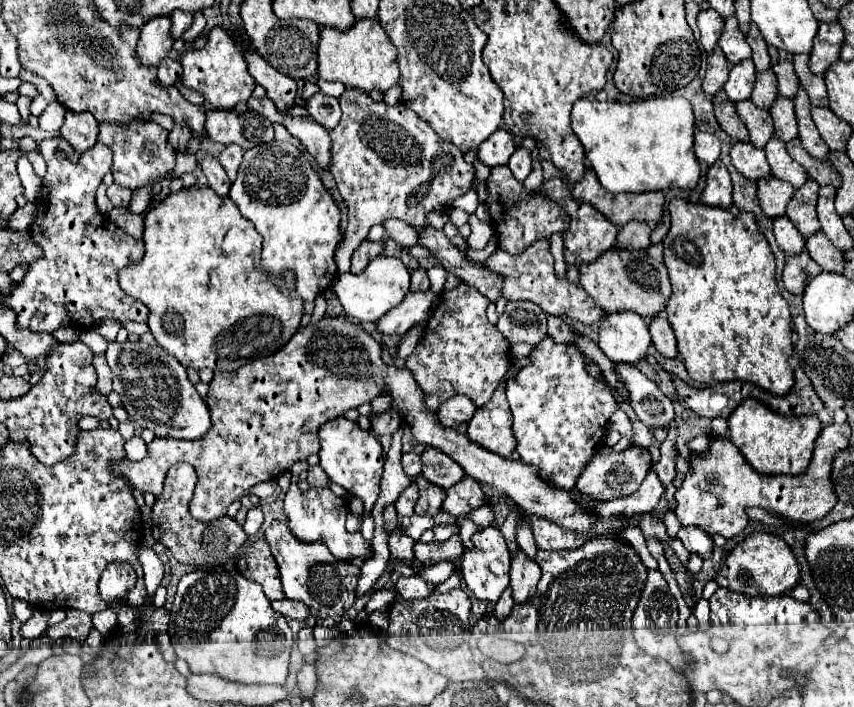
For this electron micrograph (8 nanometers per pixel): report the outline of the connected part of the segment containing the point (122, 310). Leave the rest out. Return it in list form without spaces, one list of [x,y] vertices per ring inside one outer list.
[[[50,138],[40,144],[40,152],[48,164],[48,172],[42,182],[42,190],[36,202],[36,220],[30,228],[32,238],[36,244],[42,246],[44,258],[30,264],[24,280],[14,284],[12,296],[2,296],[2,302],[16,310],[18,326],[30,328],[32,332],[54,332],[60,326],[74,326],[80,330],[88,330],[100,320],[112,318],[116,322],[146,322],[148,308],[128,296],[118,284],[118,272],[128,264],[138,264],[144,254],[142,240],[128,236],[122,228],[110,222],[108,216],[100,214],[96,208],[96,188],[102,184],[104,174],[112,168],[112,152],[106,144],[96,144],[94,148],[86,150],[80,158],[72,158],[74,148],[64,138]]]

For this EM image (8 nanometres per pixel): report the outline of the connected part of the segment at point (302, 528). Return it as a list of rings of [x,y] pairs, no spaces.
[[[296,484],[290,486],[290,490],[284,496],[284,514],[288,518],[288,528],[298,540],[302,542],[322,542],[328,546],[332,556],[336,560],[352,560],[352,558],[370,558],[370,550],[364,542],[364,536],[360,532],[346,532],[346,504],[340,496],[334,496],[330,488],[308,488],[308,492],[302,492]]]

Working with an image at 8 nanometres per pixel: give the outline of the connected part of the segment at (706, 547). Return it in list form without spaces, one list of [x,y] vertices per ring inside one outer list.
[[[680,528],[678,538],[690,554],[698,554],[704,560],[712,556],[712,550],[714,550],[712,536],[708,532],[702,532],[702,528]]]

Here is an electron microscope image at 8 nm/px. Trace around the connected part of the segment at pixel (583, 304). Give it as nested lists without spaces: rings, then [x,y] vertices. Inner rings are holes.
[[[538,240],[522,252],[522,256],[512,256],[504,250],[494,250],[486,260],[486,268],[500,272],[504,276],[504,298],[506,300],[530,300],[538,304],[546,314],[576,320],[582,324],[594,324],[600,320],[602,310],[586,294],[584,288],[568,284],[568,280],[558,280],[554,272],[554,258],[550,254],[550,242]]]

